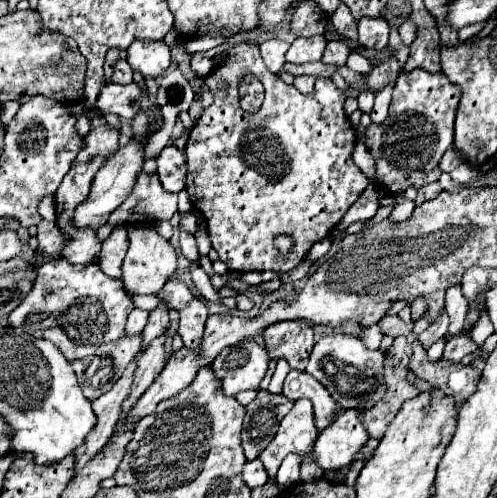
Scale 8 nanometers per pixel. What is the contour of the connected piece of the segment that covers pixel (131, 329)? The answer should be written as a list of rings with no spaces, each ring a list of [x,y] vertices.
[[[134,309],[130,315],[128,315],[128,321],[126,321],[126,329],[124,333],[126,335],[138,335],[144,325],[148,321],[148,311],[140,311],[140,309]]]

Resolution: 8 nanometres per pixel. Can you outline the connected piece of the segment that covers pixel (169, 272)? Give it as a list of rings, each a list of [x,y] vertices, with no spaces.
[[[132,225],[128,229],[130,247],[122,263],[122,281],[128,295],[158,295],[164,283],[174,275],[176,271],[176,253],[174,247],[162,239],[154,227],[138,227]]]

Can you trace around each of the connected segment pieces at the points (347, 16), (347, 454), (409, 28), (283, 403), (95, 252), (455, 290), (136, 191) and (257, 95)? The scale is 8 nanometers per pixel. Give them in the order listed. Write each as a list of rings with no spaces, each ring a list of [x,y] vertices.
[[[340,3],[340,7],[336,9],[336,13],[334,13],[330,19],[332,19],[336,31],[338,31],[342,37],[346,37],[346,39],[350,39],[354,45],[358,45],[356,19],[352,17],[352,13],[348,11],[348,7],[346,7],[344,3]]]
[[[354,409],[342,411],[332,425],[318,433],[312,453],[322,469],[340,469],[352,461],[360,447],[368,441],[368,433]]]
[[[404,21],[404,23],[398,27],[398,33],[400,33],[402,43],[404,43],[404,45],[410,45],[410,43],[414,41],[414,37],[416,37],[416,27],[414,27],[412,23]]]
[[[260,389],[256,399],[246,407],[244,429],[242,429],[242,447],[246,459],[256,459],[258,453],[272,441],[278,431],[278,423],[294,407],[294,401],[288,401],[284,393],[274,395]]]
[[[70,237],[70,245],[62,251],[62,255],[70,263],[94,263],[98,261],[102,243],[96,237]]]
[[[452,285],[446,291],[446,313],[450,317],[450,327],[446,333],[446,339],[450,337],[458,337],[464,335],[464,323],[466,323],[466,315],[468,315],[468,303],[462,295],[460,285]]]
[[[140,171],[136,179],[136,187],[128,195],[128,199],[112,211],[108,217],[108,225],[118,223],[156,223],[168,221],[176,213],[176,195],[168,193],[158,175],[148,175]]]
[[[252,75],[243,77],[240,83],[240,103],[242,109],[248,113],[254,113],[260,109],[262,99],[264,99],[263,85]]]

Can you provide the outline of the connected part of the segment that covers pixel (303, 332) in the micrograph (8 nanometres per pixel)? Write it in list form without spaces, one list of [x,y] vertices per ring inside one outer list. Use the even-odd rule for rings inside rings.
[[[280,321],[264,329],[266,349],[272,359],[284,357],[290,367],[304,371],[314,347],[314,329],[306,321]]]

